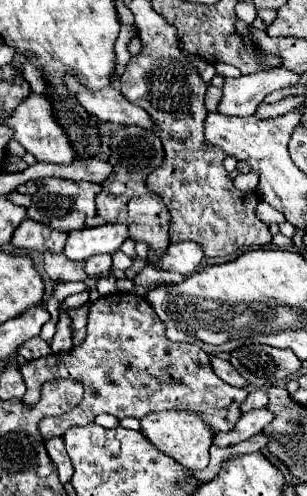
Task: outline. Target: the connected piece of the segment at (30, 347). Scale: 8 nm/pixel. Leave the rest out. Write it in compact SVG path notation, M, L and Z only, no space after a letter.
M36 336L36 338L20 344L20 348L18 348L16 352L18 352L18 356L22 356L24 360L36 360L36 358L44 358L44 356L50 354L52 350L50 350L48 342L44 342L40 336Z

